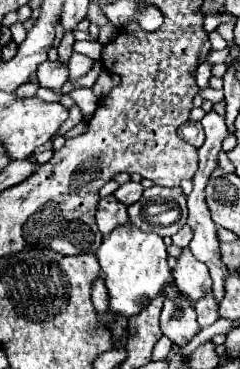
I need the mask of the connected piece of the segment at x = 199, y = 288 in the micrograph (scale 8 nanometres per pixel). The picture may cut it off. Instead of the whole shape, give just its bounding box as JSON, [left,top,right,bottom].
[173,249,211,303]

